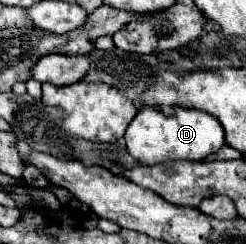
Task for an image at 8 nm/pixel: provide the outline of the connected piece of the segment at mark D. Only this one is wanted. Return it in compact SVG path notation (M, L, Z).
M179 107L175 115L167 117L159 109L141 109L135 119L129 123L125 131L127 151L133 159L141 161L143 165L155 165L163 161L203 161L207 155L215 153L225 145L225 133L219 121L213 115L199 111L199 109L183 109Z

